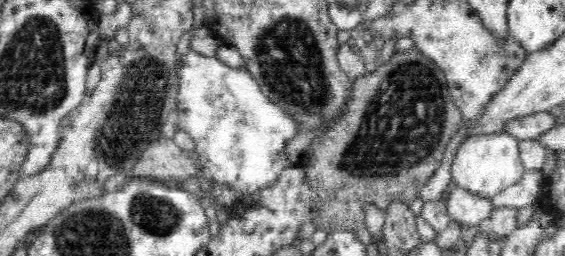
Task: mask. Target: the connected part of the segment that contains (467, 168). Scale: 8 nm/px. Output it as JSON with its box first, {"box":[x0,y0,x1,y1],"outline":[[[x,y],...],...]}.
{"box":[451,130,525,196],"outline":[[[484,130],[472,131],[466,139],[462,139],[452,160],[451,180],[458,186],[482,194],[494,196],[496,192],[518,182],[525,168],[519,157],[519,141],[509,134]]]}

